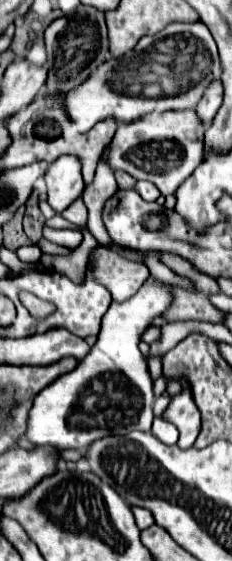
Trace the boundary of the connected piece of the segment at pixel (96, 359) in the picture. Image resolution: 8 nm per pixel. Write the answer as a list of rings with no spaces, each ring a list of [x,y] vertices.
[[[149,276],[135,296],[113,302],[103,316],[97,344],[79,360],[77,368],[59,376],[43,388],[29,410],[25,438],[35,446],[53,446],[57,450],[85,450],[93,438],[111,434],[129,434],[129,430],[149,430],[153,422],[153,380],[147,360],[139,350],[143,332],[151,322],[169,310],[175,290],[163,280]]]

